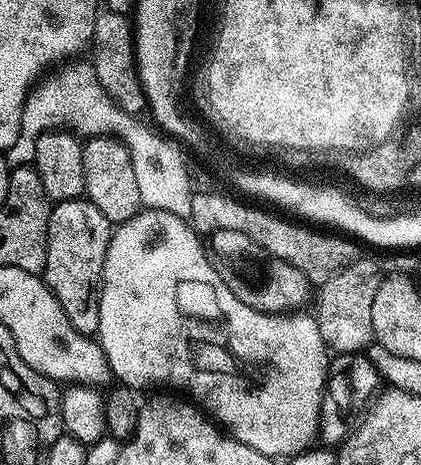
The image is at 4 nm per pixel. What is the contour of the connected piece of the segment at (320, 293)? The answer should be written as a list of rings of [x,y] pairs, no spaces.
[[[365,256],[358,257],[347,268],[330,276],[316,291],[317,318],[315,314],[315,330],[333,349],[333,352],[356,355],[364,351],[374,341],[373,309],[375,308],[375,292],[379,292],[379,284],[383,277],[381,266]]]

